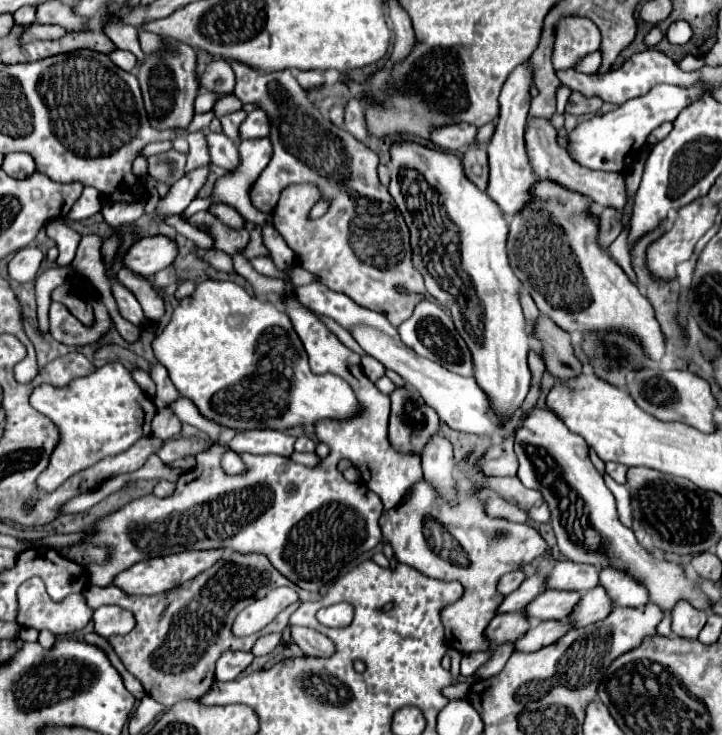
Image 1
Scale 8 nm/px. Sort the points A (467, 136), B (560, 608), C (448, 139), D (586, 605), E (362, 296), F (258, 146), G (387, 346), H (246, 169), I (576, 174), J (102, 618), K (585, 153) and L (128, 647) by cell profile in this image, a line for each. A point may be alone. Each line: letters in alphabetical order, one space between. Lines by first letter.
A C
B
D
E
F H
G
I
J
K
L

